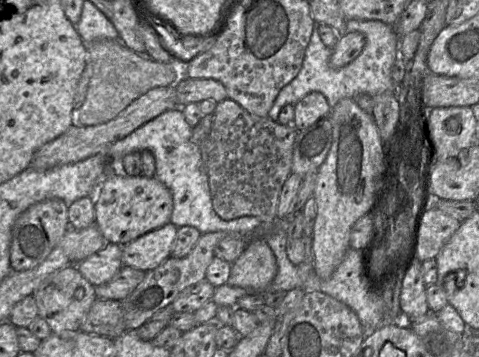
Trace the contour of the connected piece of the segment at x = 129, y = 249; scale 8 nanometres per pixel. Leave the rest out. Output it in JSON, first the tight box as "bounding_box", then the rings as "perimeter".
{"bounding_box":[122,222,178,272],"perimeter":[[[171,222],[122,246],[122,263],[147,272],[171,257],[178,228]]]}

